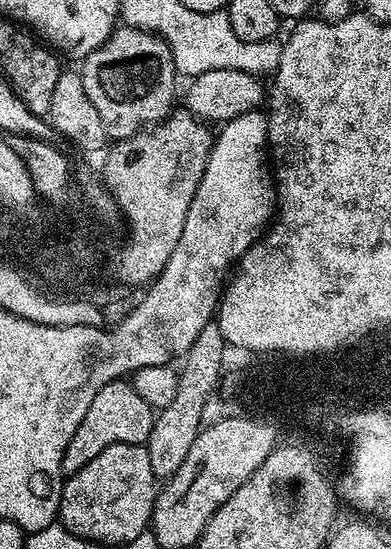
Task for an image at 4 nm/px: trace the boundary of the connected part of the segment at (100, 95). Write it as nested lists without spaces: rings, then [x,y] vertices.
[[[118,26],[103,42],[103,46],[87,54],[79,65],[83,90],[87,90],[87,98],[91,98],[91,106],[95,106],[99,118],[103,118],[106,137],[116,142],[125,140],[128,136],[142,131],[146,126],[152,126],[170,115],[173,104],[173,87],[179,81],[178,73],[173,67],[173,55],[165,41],[151,32],[141,28]]]

